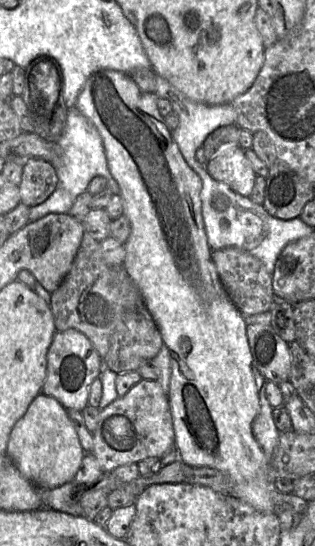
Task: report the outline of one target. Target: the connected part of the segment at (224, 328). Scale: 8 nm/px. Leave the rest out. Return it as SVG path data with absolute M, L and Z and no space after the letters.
M104 69L93 73L87 79L77 98L75 107L93 123L102 138L108 168L120 188L119 193L124 205L123 215L129 219L131 224L131 233L125 242L126 257L123 264L140 291L148 310L161 332L163 342L169 349L171 377L168 398L173 417L175 444L178 450L178 456L189 466L210 467L219 470L226 474L232 483L230 495L244 501L260 512L276 512L277 505L273 500L273 491L276 487L274 480L270 477L270 462L278 444L280 431L277 429L273 420L273 407L266 397L265 385L267 380L254 363L248 342L246 318L228 296L212 259L213 250L208 243L202 215L202 180L185 161L172 135L172 131L167 127L164 117L159 112L157 99L158 96L155 93L142 91L129 74Z

